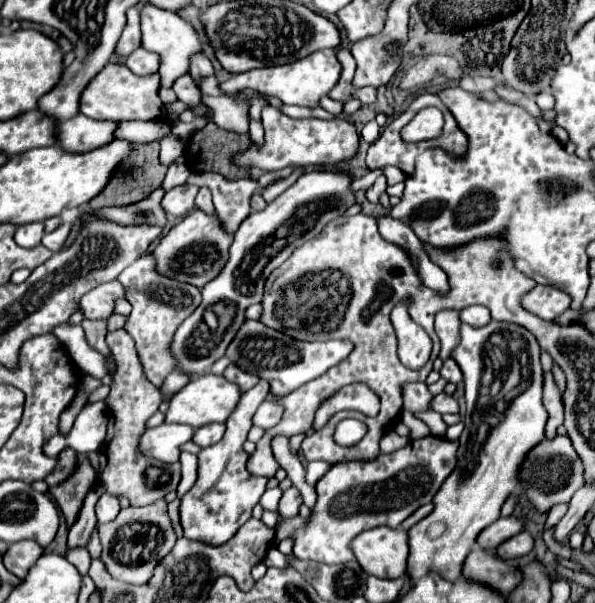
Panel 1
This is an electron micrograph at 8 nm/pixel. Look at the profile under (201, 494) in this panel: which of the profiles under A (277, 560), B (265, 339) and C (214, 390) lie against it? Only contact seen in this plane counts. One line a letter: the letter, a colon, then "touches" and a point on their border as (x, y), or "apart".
A: apart
B: touches (267, 382)
C: touches (235, 407)

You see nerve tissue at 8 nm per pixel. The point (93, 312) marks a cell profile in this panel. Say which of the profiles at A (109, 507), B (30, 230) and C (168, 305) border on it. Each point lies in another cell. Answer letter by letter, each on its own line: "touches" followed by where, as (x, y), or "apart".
A: apart
B: apart
C: touches (124, 290)

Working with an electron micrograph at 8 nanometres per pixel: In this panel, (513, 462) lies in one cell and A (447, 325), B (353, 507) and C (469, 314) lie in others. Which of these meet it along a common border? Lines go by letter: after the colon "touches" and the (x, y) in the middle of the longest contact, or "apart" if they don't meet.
A: touches (458, 339)
B: touches (451, 471)
C: touches (476, 326)

